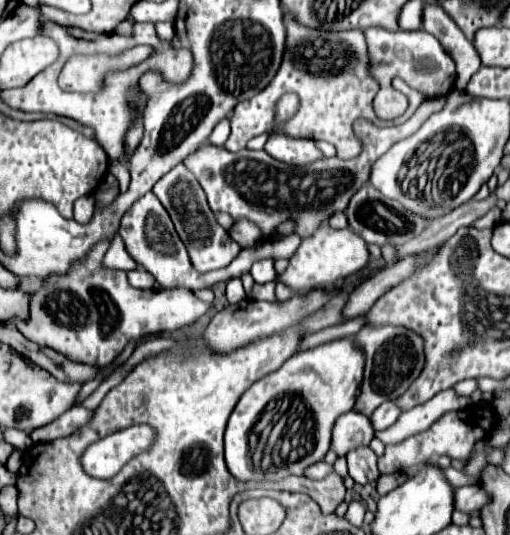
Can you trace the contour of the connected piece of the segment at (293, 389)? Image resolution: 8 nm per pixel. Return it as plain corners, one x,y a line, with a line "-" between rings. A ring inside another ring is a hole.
338,339
292,355
278,371
256,381
240,397
226,425
224,453
228,471
240,481
258,479
252,469
266,475
260,481
278,481
278,471
294,467
298,459
300,475
304,475
306,467
322,461
322,457
330,449
330,431
334,427
334,421
354,407
354,395
358,395
358,387
362,381
362,363
362,351
358,351
352,341
-
294,395
298,395
300,399
294,399
-
304,455
306,459
302,459
-
268,473
274,475
274,479
270,479

